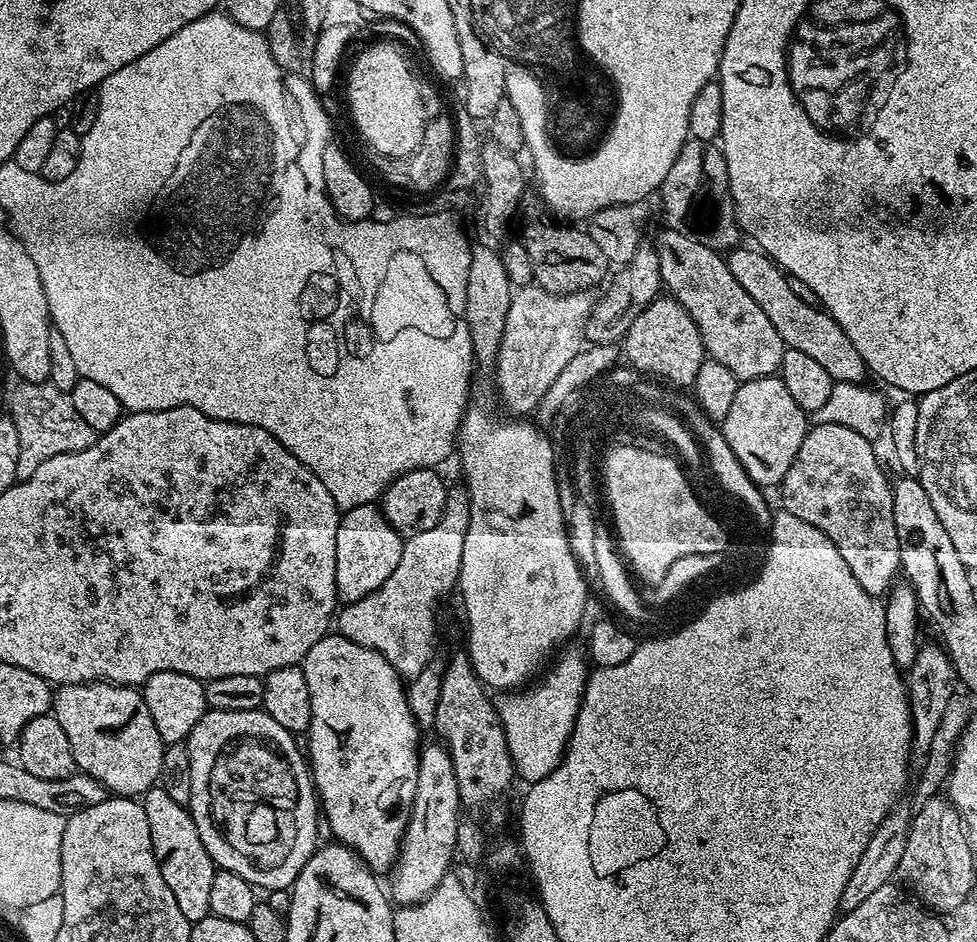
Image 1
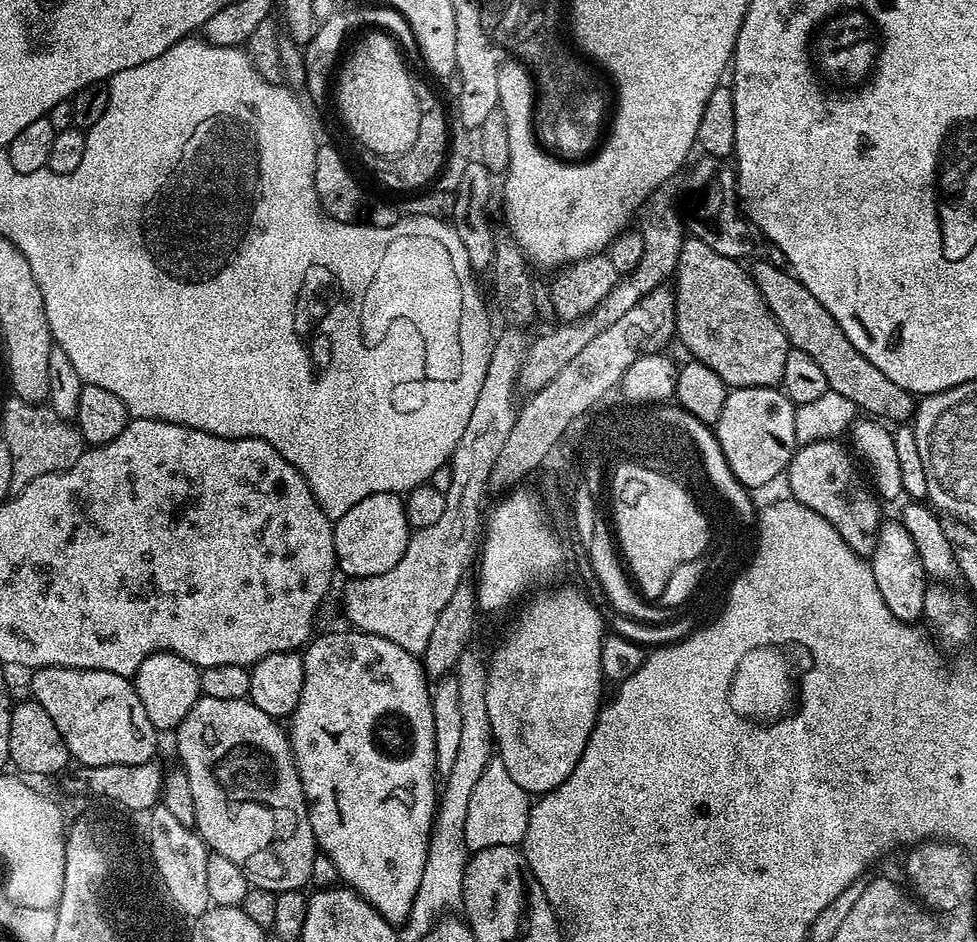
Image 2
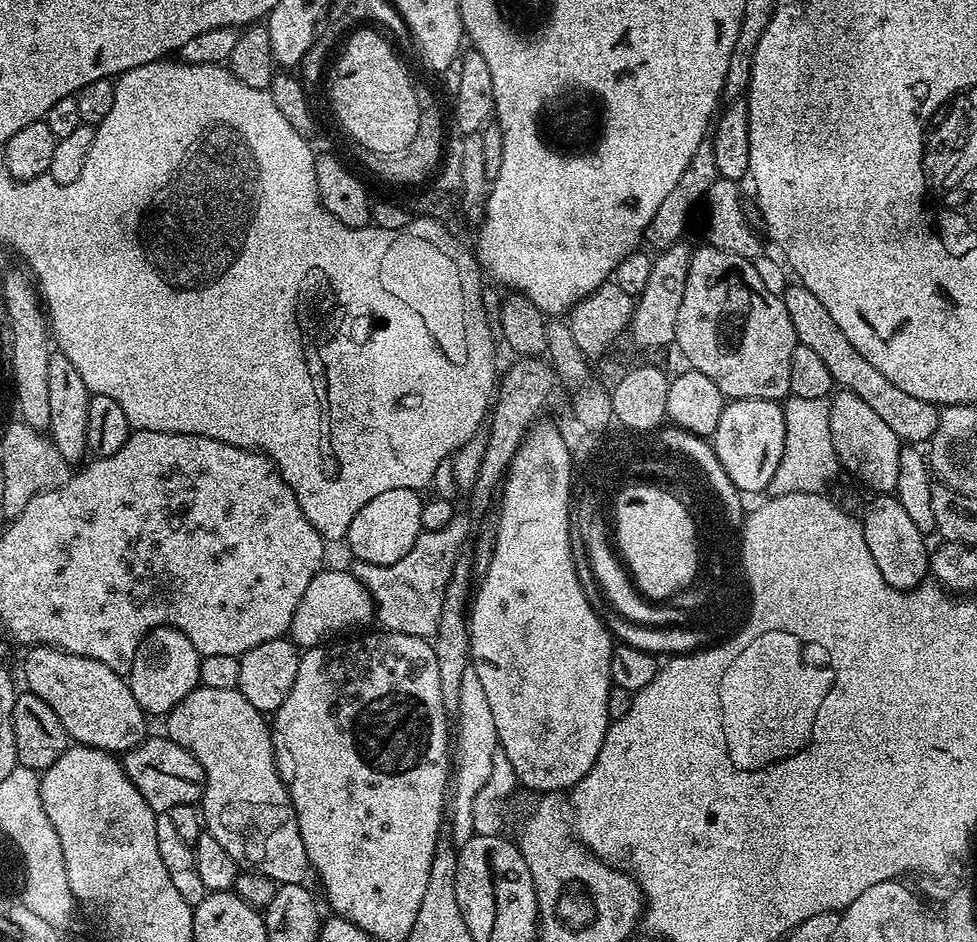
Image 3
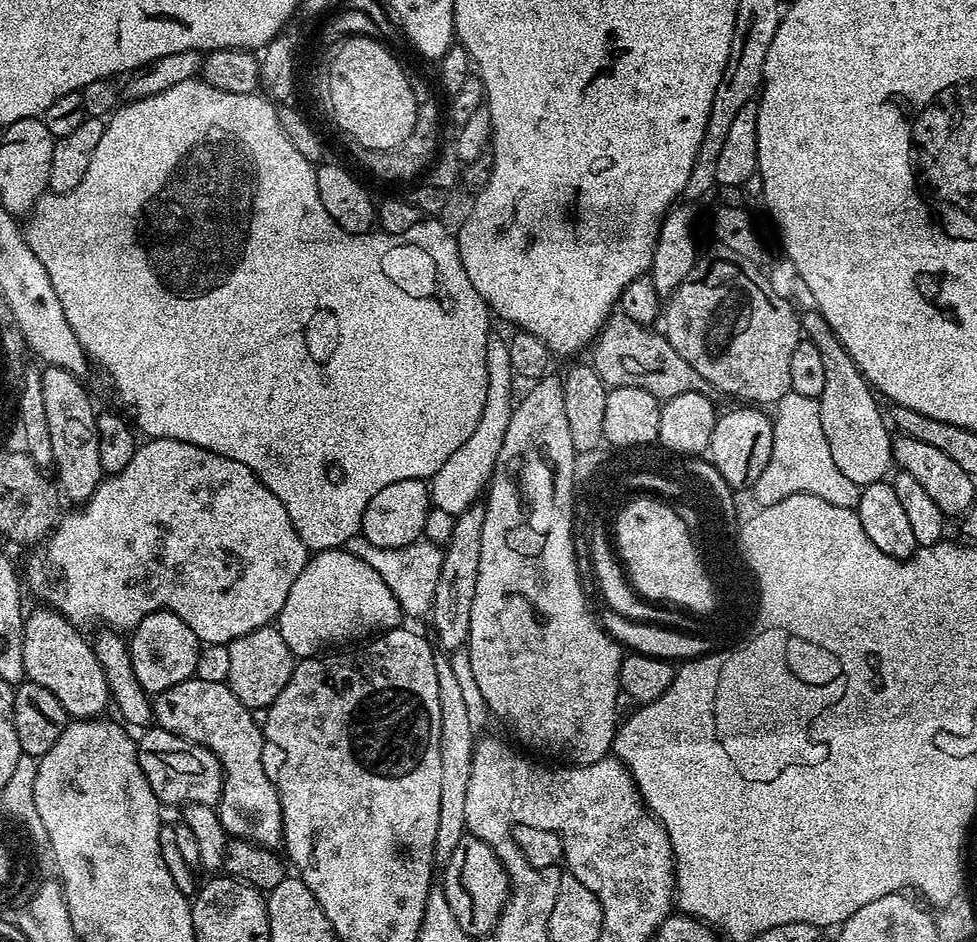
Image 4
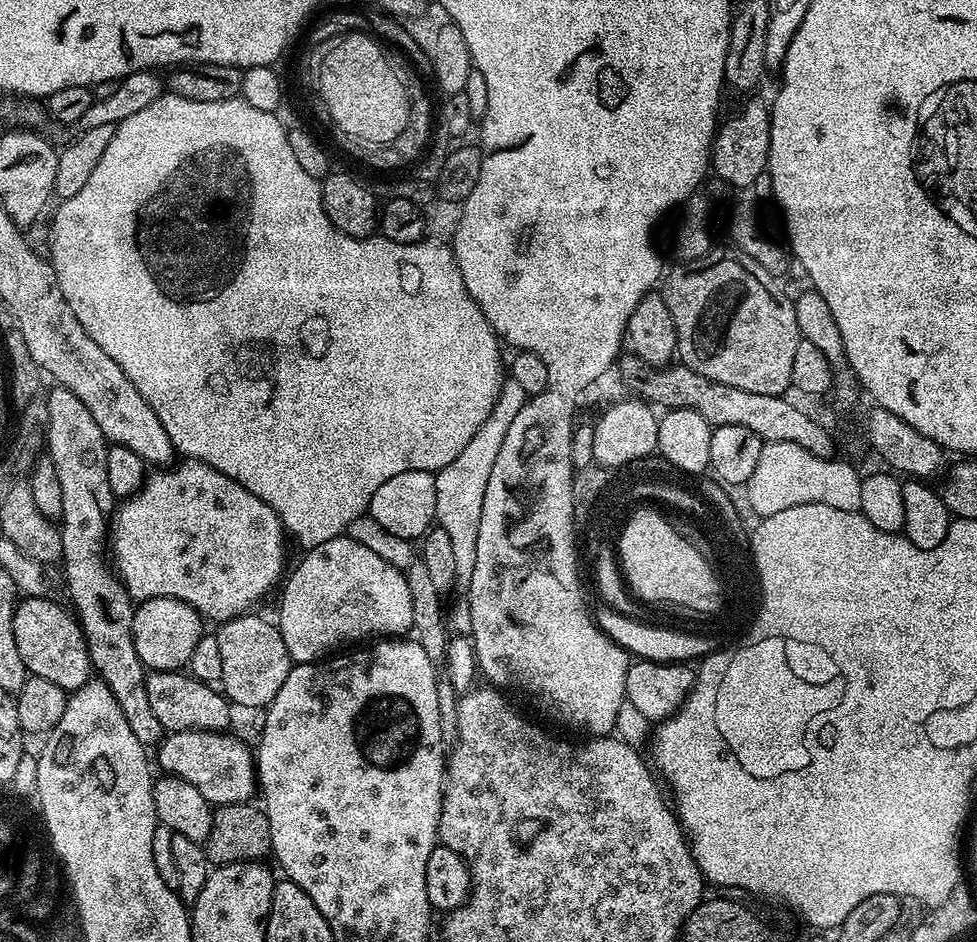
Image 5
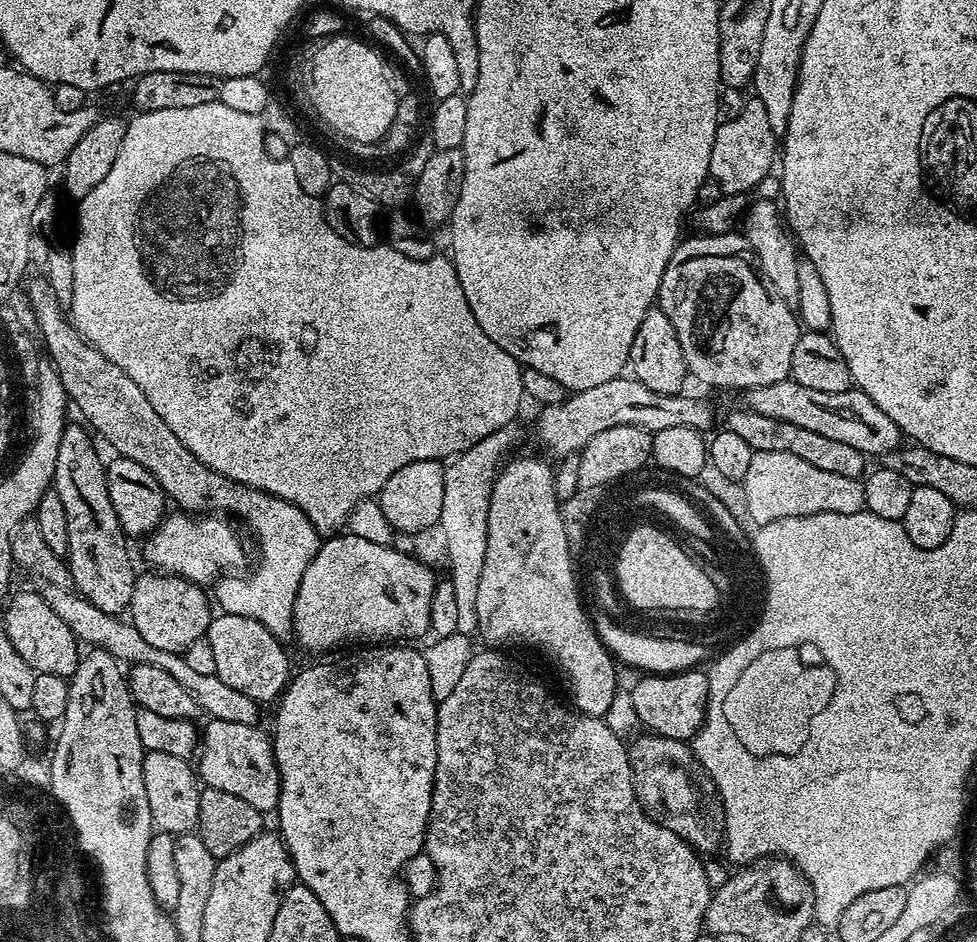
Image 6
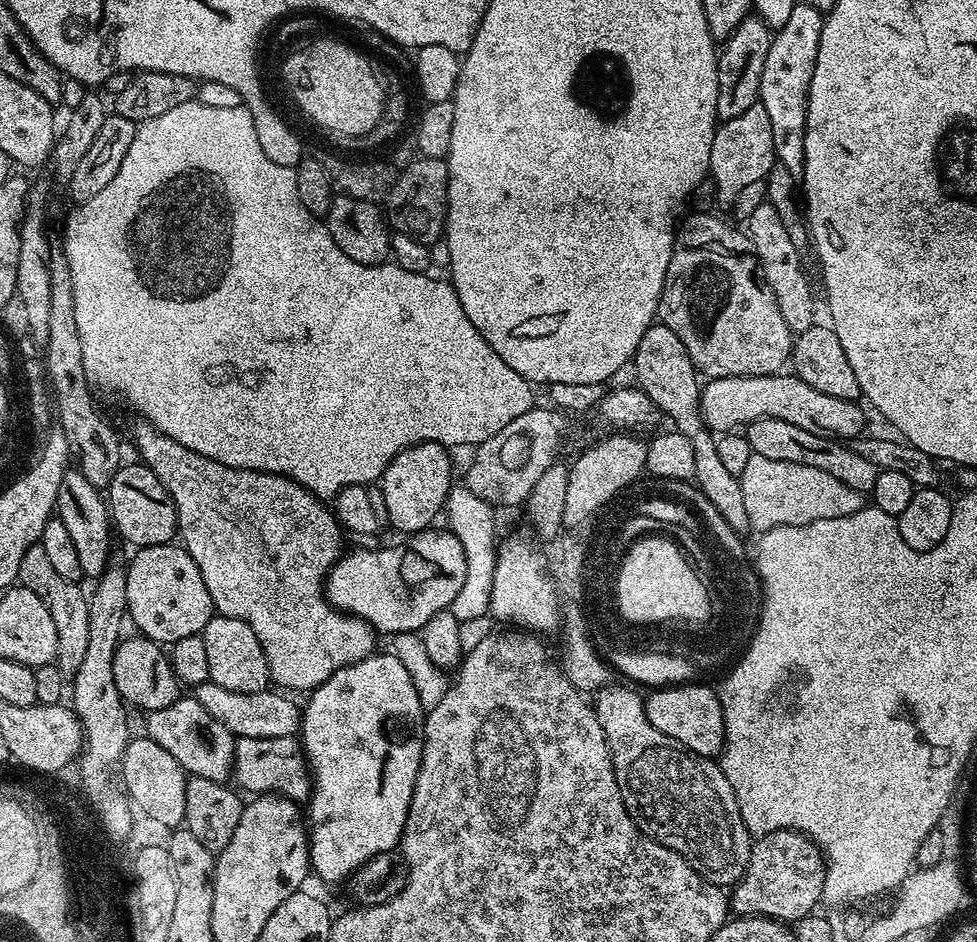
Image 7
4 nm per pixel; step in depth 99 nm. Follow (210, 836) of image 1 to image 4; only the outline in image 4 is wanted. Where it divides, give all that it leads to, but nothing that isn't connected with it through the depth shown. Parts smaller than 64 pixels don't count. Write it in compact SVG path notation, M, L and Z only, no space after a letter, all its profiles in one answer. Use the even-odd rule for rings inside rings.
M198 679L183 680L178 682L178 686L170 686L170 690L162 690L161 692L155 693L154 699L152 700L152 715L154 717L155 723L159 727L164 728L170 734L178 734L178 738L186 738L190 742L194 742L198 746L206 746L212 751L218 758L218 762L224 770L224 789L220 795L220 802L218 805L218 815L225 832L228 833L229 837L249 840L252 844L259 844L261 848L268 848L271 850L276 850L281 847L283 832L281 830L281 814L280 814L280 804L277 802L276 787L270 782L270 778L266 774L266 770L262 766L262 746L264 745L264 733L262 731L261 725L258 720L255 720L253 709L247 708L245 704L239 700L232 689L228 687L225 682L202 682Z

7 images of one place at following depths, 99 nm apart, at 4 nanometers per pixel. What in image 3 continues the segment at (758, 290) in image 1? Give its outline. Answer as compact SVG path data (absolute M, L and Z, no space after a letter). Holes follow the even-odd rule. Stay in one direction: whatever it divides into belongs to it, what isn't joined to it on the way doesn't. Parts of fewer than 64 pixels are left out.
M792 282L792 285L782 292L782 299L786 306L786 314L790 314L790 322L794 322L797 341L810 346L810 350L814 350L814 354L822 358L822 363L826 365L826 370L830 370L833 381L843 391L862 398L862 402L866 402L905 445L927 445L938 430L940 408L930 402L922 402L922 398L906 394L906 390L894 386L894 382L890 382L886 374L870 366L870 362L866 362L866 358L862 358L862 354L858 354L858 350L850 346L846 334L842 334L842 329L838 327L838 322L830 318L830 310L826 310L826 306L822 306L822 302L818 302L818 298L814 298L814 294L810 294L810 290L803 284Z

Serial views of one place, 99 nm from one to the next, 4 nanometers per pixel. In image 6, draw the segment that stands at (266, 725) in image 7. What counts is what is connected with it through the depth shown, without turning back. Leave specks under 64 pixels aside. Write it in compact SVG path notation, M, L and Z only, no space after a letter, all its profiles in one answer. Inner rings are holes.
M44 584L39 589L39 593L46 602L46 606L50 606L50 610L54 610L54 614L58 614L58 618L62 618L66 626L70 626L70 630L76 635L81 645L88 644L84 646L106 650L124 666L142 664L158 666L158 670L166 670L166 674L170 674L170 678L174 678L174 682L178 682L178 686L182 686L182 690L187 690L190 698L194 698L197 709L201 713L205 712L205 717L222 722L242 722L255 725L261 723L261 705L257 700L246 698L246 694L226 686L226 682L222 682L222 678L218 678L216 674L198 674L187 664L186 658L181 653L158 650L158 646L150 646L150 642L146 642L146 638L142 638L142 634L138 634L136 627L127 619L111 612L98 610L98 606L94 606L79 592L62 586Z

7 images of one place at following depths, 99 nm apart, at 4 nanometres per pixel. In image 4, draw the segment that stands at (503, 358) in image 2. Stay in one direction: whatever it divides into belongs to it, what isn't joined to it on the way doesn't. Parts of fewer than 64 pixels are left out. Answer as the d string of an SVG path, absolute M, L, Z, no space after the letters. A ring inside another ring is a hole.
M357 534L345 542L343 549L356 555L362 562L366 562L366 565L372 566L378 572L382 581L390 588L393 597L397 599L398 606L405 617L427 617L431 613L434 585L438 582L438 570L442 570L444 557L444 549L441 545L431 544L429 540L421 538L410 546L379 548L371 544L366 537Z

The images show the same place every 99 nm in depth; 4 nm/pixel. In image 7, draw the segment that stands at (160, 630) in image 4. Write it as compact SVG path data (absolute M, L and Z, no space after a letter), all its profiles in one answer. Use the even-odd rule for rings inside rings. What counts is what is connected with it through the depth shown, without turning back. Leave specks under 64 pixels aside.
M173 542L162 546L146 546L135 549L132 561L127 561L128 577L126 578L126 598L128 599L128 616L136 623L135 631L161 646L177 644L182 638L201 635L214 615L210 590L202 582L202 570L190 558L188 551L179 543Z

